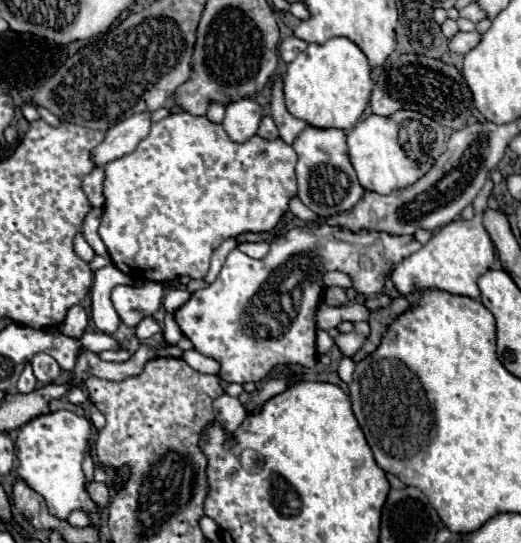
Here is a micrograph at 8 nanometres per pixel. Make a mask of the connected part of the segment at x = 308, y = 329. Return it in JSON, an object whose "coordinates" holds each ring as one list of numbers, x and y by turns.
{"coordinates":[[309,225,309,227,295,227,285,235,277,237,269,245,269,253,263,259,251,259,239,249,233,249,217,279,207,287,199,289,191,295,191,299,175,311,175,321,185,337,191,339,195,349,205,357,211,357,219,363,217,377,227,383,259,383,269,377,273,367,277,365,301,365,305,369,313,367,317,361,315,349,315,311,323,297,323,273,327,271,341,271,349,275,353,281,353,289,363,295,375,295,383,289,391,267,403,261,407,255,419,251,419,241,415,237,395,237,389,233,377,231,361,231,351,233,339,227,329,225]]}

